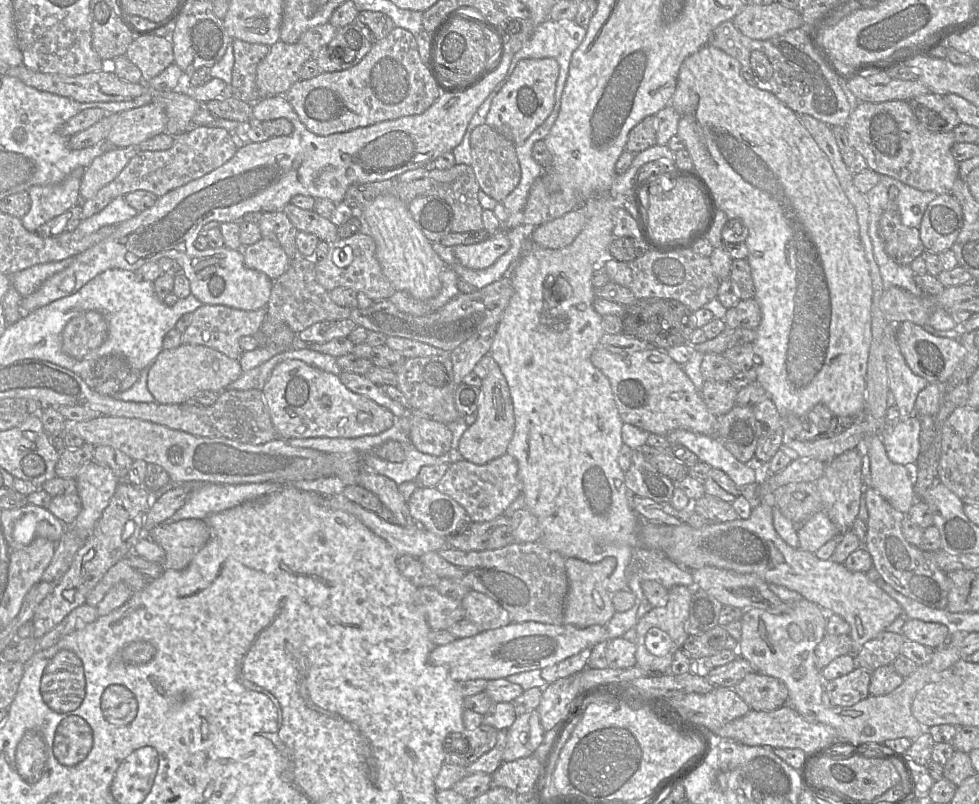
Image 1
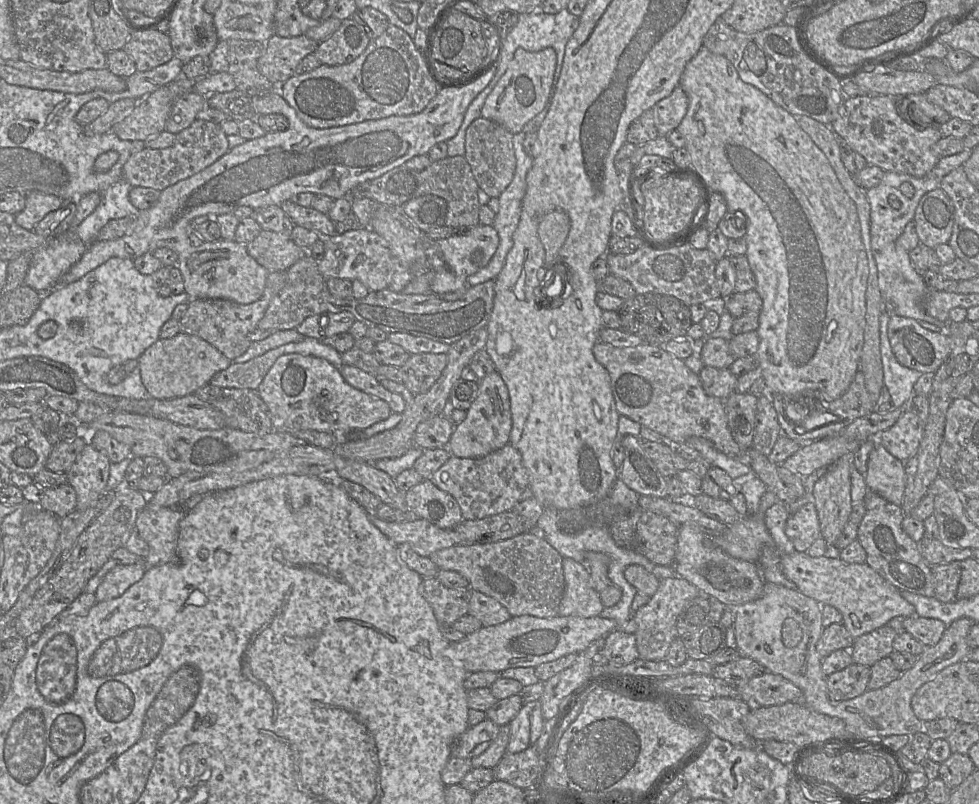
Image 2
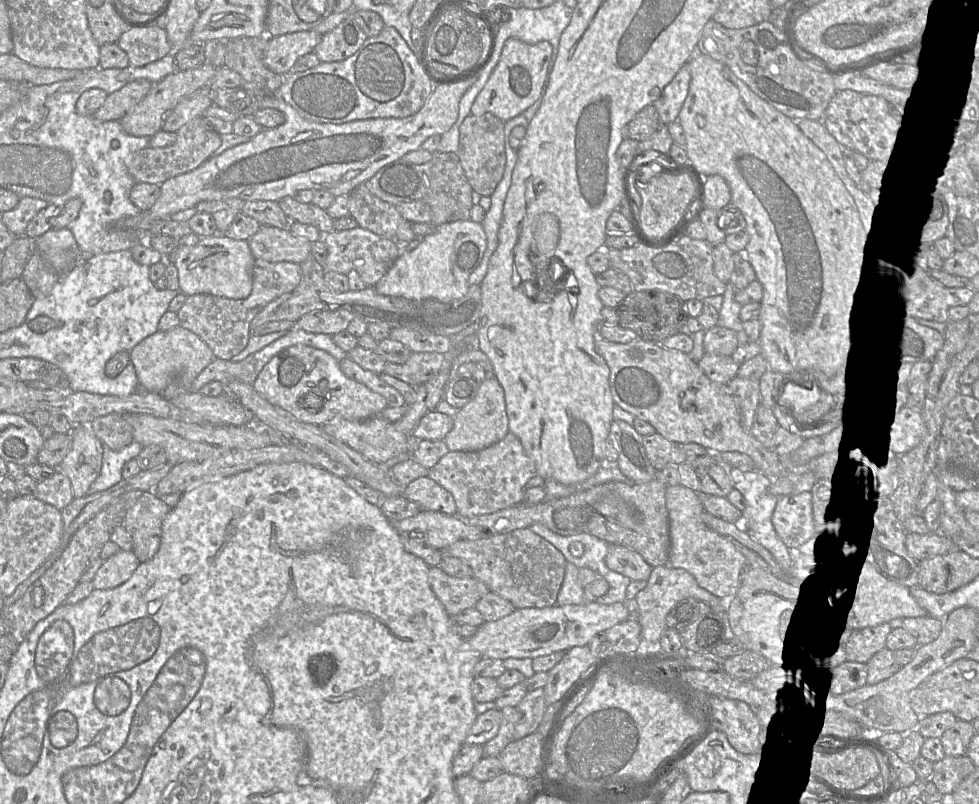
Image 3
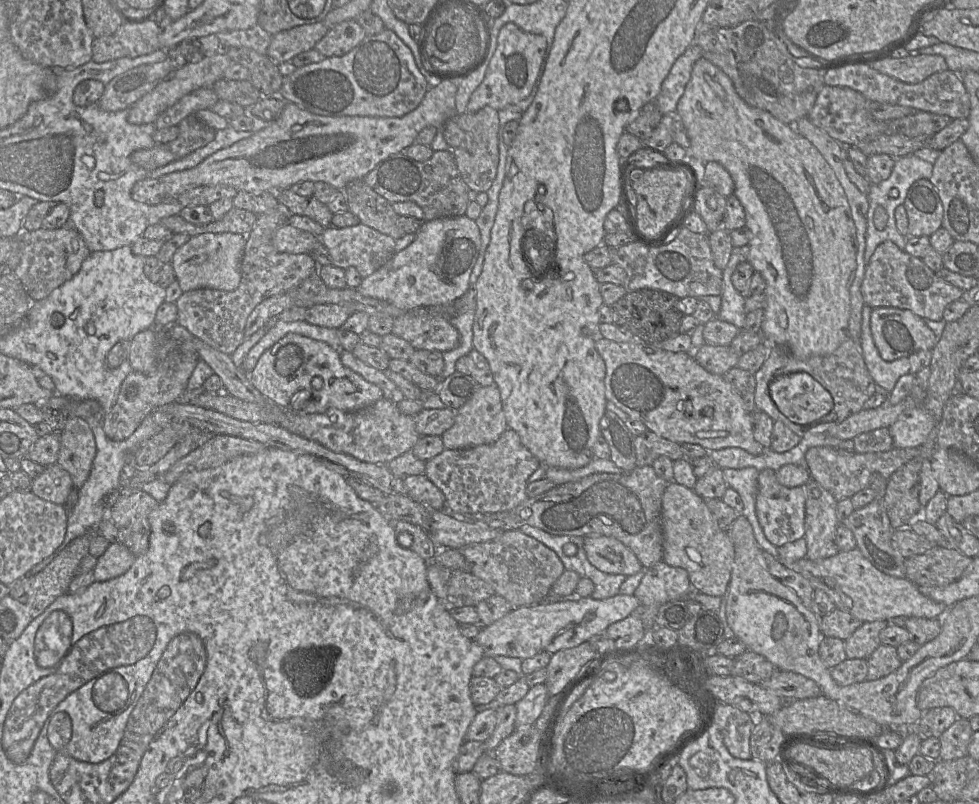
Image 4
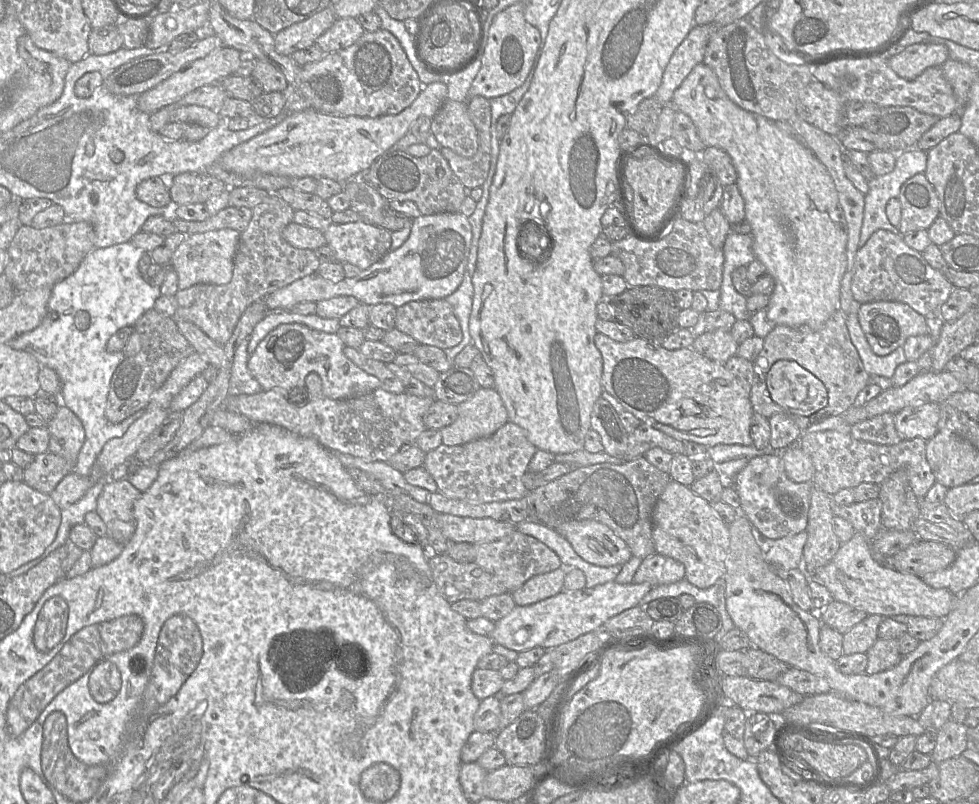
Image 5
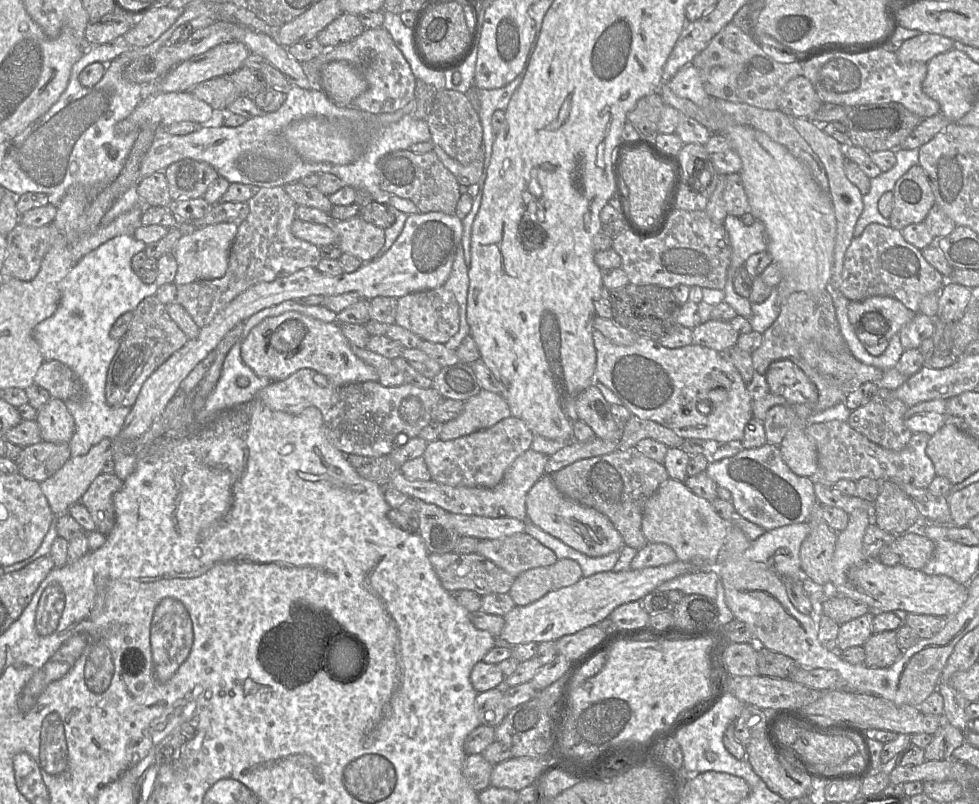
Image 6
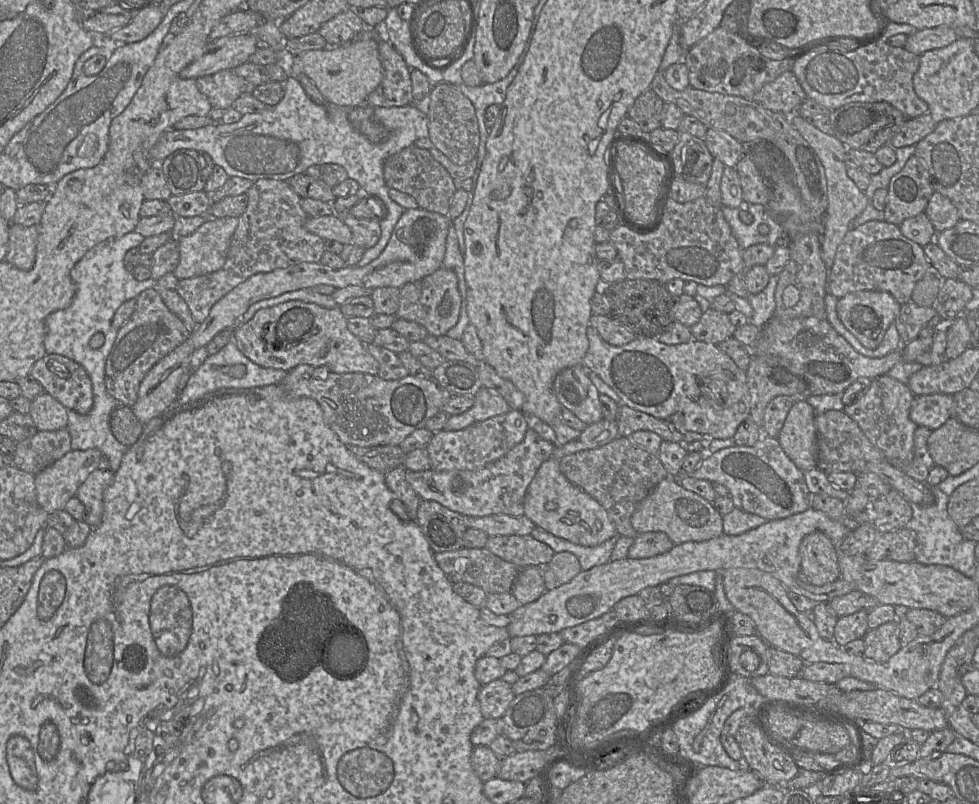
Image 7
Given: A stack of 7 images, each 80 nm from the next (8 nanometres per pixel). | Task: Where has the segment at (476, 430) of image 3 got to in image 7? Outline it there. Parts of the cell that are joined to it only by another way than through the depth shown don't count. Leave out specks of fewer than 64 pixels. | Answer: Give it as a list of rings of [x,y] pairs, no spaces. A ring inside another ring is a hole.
[[[482,387],[474,395],[473,406],[462,414],[449,416],[443,430],[462,430],[474,423],[505,414],[509,410],[511,408],[502,396],[488,388]]]

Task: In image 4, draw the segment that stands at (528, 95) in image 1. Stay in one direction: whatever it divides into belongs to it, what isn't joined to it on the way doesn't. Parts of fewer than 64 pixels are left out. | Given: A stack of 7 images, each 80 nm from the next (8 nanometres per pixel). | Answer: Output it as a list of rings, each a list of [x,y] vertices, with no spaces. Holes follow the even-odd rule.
[[[514,23],[505,24],[499,32],[497,47],[489,60],[484,80],[469,99],[467,112],[475,113],[486,106],[498,111],[527,97],[541,79],[547,55],[544,36],[525,32]]]

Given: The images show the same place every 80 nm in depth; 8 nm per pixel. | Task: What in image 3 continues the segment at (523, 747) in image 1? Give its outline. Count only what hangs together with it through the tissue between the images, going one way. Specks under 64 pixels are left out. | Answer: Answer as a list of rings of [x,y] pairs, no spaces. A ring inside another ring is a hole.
[[[544,688],[528,692],[517,706],[520,719],[517,722],[513,740],[519,740],[537,731],[546,711]]]

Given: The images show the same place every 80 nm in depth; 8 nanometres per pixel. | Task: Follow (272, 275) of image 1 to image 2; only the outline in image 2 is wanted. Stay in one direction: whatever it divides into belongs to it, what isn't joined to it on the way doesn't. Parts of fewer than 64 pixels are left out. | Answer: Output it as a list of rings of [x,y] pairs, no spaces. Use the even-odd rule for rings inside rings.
[[[263,229],[246,247],[249,255],[268,272],[286,271],[308,253],[308,251],[297,246],[291,237]]]

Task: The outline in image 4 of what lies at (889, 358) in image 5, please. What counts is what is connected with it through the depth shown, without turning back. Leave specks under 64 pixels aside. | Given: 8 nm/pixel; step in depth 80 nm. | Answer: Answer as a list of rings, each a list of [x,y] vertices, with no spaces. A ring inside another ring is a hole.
[[[866,305],[862,309],[860,351],[868,372],[876,383],[875,388],[880,386],[882,390],[890,393],[898,379],[910,372],[911,366],[908,358],[899,358],[888,362],[880,356],[870,329],[872,309]]]

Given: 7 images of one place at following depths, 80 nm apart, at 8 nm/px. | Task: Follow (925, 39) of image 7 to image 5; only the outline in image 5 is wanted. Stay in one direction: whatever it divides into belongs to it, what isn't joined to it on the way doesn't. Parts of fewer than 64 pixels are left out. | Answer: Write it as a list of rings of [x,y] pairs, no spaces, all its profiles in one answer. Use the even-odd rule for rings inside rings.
[[[917,43],[888,59],[889,67],[901,78],[913,80],[929,67],[940,67],[949,52],[943,44]]]

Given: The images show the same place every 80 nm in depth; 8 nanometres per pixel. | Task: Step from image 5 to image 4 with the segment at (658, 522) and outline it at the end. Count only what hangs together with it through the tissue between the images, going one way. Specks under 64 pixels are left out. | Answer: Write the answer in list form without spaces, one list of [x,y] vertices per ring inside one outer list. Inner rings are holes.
[[[675,481],[668,482],[662,496],[661,524],[663,561],[670,566],[684,568],[698,591],[723,596],[728,590],[735,551],[726,528],[719,525],[706,501],[693,489]]]

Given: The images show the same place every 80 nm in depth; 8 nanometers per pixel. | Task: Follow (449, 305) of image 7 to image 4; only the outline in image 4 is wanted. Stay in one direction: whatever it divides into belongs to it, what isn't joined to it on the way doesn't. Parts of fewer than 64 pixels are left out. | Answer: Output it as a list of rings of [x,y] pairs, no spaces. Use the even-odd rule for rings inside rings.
[[[431,306],[406,310],[394,319],[392,333],[407,342],[415,350],[437,350],[442,353],[460,344],[460,334],[449,320],[432,314]]]

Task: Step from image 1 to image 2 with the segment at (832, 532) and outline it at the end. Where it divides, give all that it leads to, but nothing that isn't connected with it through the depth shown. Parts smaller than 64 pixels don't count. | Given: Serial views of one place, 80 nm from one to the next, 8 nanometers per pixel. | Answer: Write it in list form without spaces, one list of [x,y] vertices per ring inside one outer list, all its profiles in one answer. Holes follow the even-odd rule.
[[[807,502],[795,513],[789,515],[785,526],[785,534],[797,552],[806,552],[813,542],[821,537],[814,502]]]

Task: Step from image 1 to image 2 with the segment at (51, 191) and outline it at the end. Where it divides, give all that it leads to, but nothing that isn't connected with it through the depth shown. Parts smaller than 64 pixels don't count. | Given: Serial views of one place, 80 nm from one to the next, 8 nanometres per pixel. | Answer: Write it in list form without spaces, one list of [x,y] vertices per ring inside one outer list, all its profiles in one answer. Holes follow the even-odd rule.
[[[39,191],[27,193],[25,208],[15,215],[15,221],[22,228],[32,231],[48,213],[58,210],[64,203],[55,195]]]

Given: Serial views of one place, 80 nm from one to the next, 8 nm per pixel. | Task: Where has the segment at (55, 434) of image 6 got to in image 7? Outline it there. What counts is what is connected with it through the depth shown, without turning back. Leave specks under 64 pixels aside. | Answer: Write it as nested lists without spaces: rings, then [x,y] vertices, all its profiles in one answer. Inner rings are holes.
[[[47,392],[31,401],[29,415],[38,431],[55,431],[68,425],[66,407]]]

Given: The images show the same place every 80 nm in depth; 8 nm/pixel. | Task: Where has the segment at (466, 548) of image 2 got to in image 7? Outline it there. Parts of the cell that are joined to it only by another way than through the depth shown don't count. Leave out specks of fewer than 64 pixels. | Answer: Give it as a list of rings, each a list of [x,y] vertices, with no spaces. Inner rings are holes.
[[[529,535],[489,536],[485,548],[520,569],[548,564],[555,552],[547,544]]]

